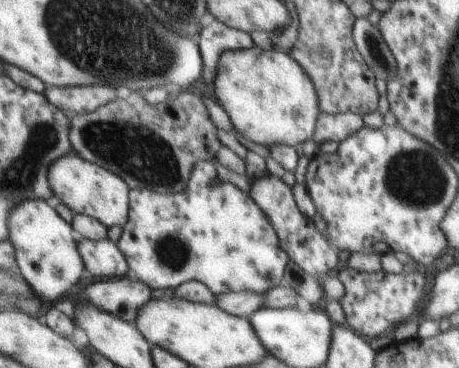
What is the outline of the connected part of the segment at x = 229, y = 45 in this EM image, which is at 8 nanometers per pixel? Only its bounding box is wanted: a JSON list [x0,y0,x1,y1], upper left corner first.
[195,20,255,70]

